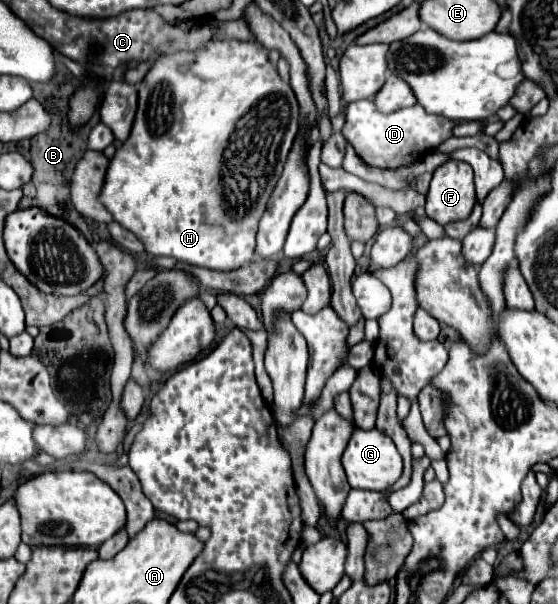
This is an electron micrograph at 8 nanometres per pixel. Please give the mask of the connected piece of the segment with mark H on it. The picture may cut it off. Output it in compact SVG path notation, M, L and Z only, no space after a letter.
M211 40L205 48L197 52L179 52L171 56L161 56L157 64L147 72L145 80L139 86L139 108L129 138L115 152L105 182L99 194L99 202L111 212L113 220L131 230L145 246L145 252L151 256L171 256L179 262L201 266L209 270L235 270L251 262L255 252L255 234L259 220L265 212L265 206L273 194L273 186L281 176L281 170L287 162L289 150L293 148L295 136L299 132L299 104L289 84L281 82L277 70L267 60L267 50L259 42L239 42L239 40Z

